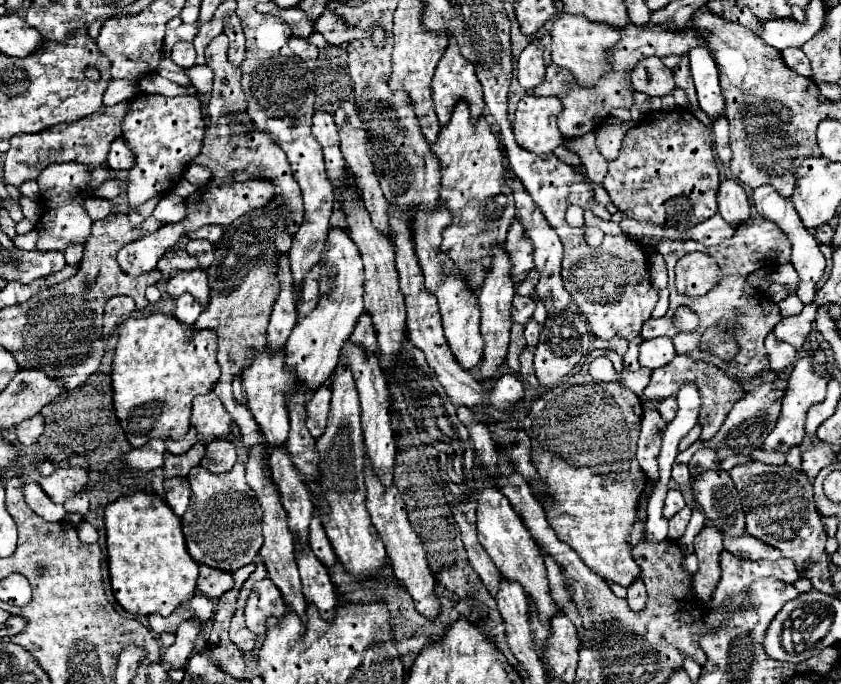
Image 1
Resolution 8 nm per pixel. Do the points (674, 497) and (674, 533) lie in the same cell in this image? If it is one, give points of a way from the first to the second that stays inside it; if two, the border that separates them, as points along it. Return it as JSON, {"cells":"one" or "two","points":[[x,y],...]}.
{"cells":"two","points":[[667,520],[672,519],[672,517],[674,517],[674,515],[676,515],[678,511],[681,511],[686,506]]}

